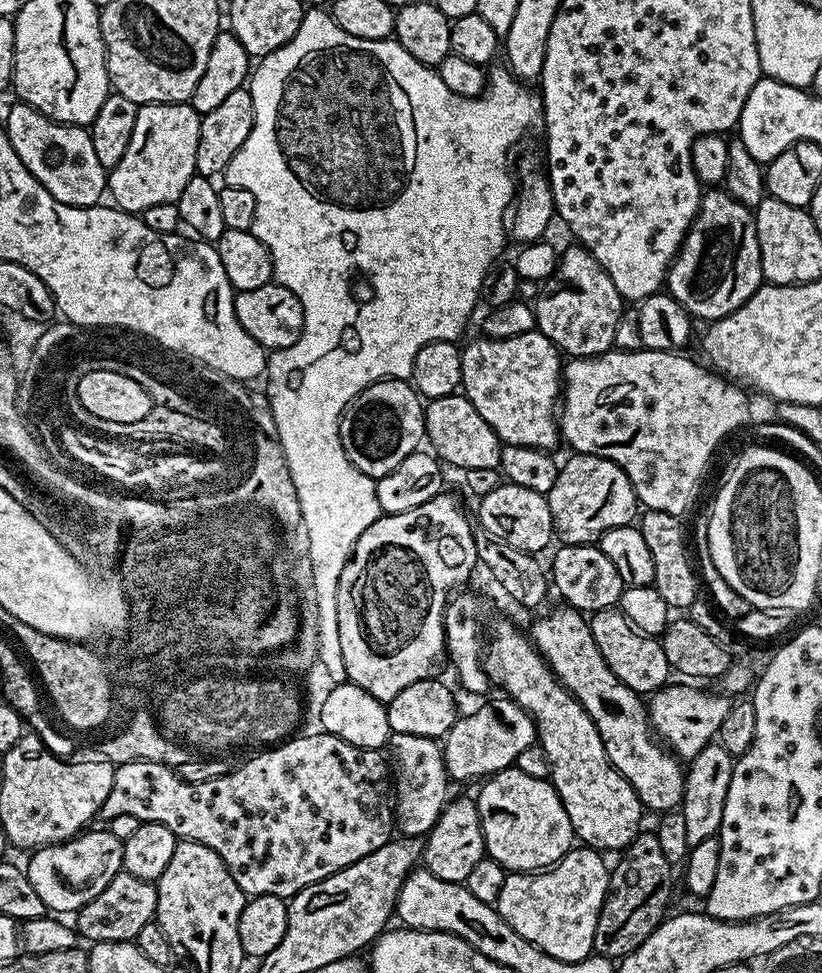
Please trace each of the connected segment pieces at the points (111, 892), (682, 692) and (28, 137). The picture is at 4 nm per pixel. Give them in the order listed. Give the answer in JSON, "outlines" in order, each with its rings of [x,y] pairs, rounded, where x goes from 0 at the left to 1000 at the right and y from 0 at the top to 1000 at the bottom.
{"outlines":[[[[148,894],[134,906],[134,911],[119,919],[119,923],[109,923],[105,931],[91,937],[90,953],[107,968],[161,968],[173,952],[189,947],[191,927],[192,919],[186,905],[163,902],[163,898]]],[[[818,701],[802,707],[799,711],[792,712],[786,724],[788,743],[792,744],[794,753],[828,782],[841,783],[860,765],[872,760],[878,746],[878,738],[883,738],[886,733],[888,719],[884,714],[872,713],[870,710],[869,712],[855,711],[852,708],[855,706],[843,705],[837,701],[827,702],[832,703]]],[[[19,105],[10,115],[7,135],[12,142],[12,150],[27,162],[27,171],[61,199],[71,210],[84,210],[91,214],[114,214],[129,201],[129,175],[124,166],[114,158],[114,146],[111,135],[106,131],[91,127],[73,127],[68,123],[56,121],[35,107]]]]}

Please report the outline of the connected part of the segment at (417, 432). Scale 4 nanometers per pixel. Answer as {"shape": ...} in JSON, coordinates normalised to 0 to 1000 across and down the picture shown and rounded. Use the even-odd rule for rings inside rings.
{"shape":[[[462,391],[442,399],[414,428],[414,457],[421,471],[456,494],[474,488],[495,468],[507,464],[517,448],[516,415],[496,391]]]}

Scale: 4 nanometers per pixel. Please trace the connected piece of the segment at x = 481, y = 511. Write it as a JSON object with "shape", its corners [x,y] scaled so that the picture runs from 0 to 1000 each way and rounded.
{"shape":[[[609,495],[605,502],[596,504],[596,508],[583,511],[580,518],[584,519],[579,522],[578,533],[582,539],[584,533],[583,542],[611,558],[619,558],[633,566],[648,569],[657,569],[667,558],[673,558],[669,520],[663,507],[640,504],[640,499]]]}

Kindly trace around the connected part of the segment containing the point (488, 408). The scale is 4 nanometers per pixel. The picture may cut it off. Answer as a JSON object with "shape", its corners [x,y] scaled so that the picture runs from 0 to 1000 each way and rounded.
{"shape":[[[655,339],[614,349],[583,347],[563,355],[562,403],[613,456],[672,462],[679,456],[684,363]]]}

